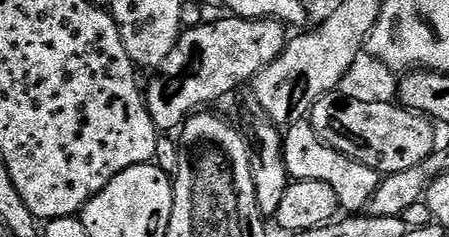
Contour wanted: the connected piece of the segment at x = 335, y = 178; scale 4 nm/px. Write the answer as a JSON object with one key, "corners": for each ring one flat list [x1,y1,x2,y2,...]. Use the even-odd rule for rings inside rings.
{"corners":[[307,119,286,126,283,133,283,158,291,181,314,179,316,183,329,183,329,187,333,187,337,194,340,210,347,215,362,214,370,206,381,180,381,175,373,171,373,167,365,167,365,163,357,163,357,159,341,155,341,151,333,151,333,147,326,145,317,131,313,131]]}

